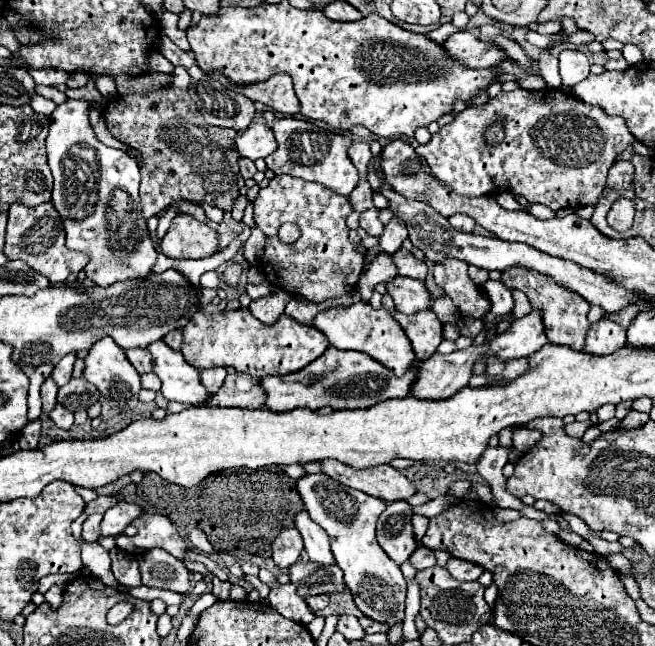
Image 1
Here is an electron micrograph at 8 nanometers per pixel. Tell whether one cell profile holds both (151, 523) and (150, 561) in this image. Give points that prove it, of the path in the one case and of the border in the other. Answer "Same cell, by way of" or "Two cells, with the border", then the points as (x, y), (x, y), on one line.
Two cells, with the border (137, 558), (149, 550), (163, 549), (166, 553), (172, 554), (174, 558), (184, 562), (186, 567), (190, 569), (191, 574)

